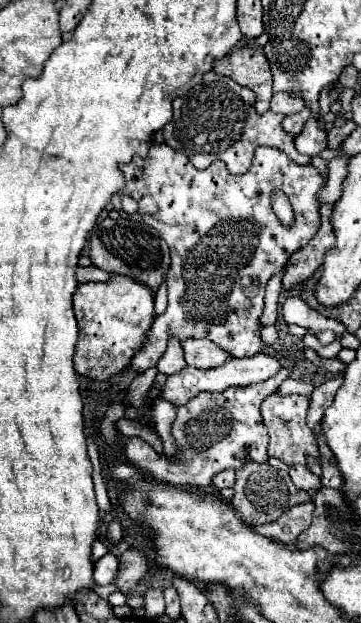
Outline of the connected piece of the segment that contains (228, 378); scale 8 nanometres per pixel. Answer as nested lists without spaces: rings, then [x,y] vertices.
[[[257,353],[257,355],[247,357],[247,359],[229,359],[229,363],[223,363],[221,367],[215,367],[215,369],[209,369],[209,371],[187,365],[183,371],[167,377],[167,383],[161,387],[161,397],[167,399],[173,405],[185,405],[189,399],[193,399],[195,395],[199,395],[203,391],[225,391],[225,389],[229,389],[233,385],[247,387],[247,385],[269,379],[279,369],[281,369],[281,363],[275,357],[263,355],[263,353]]]

